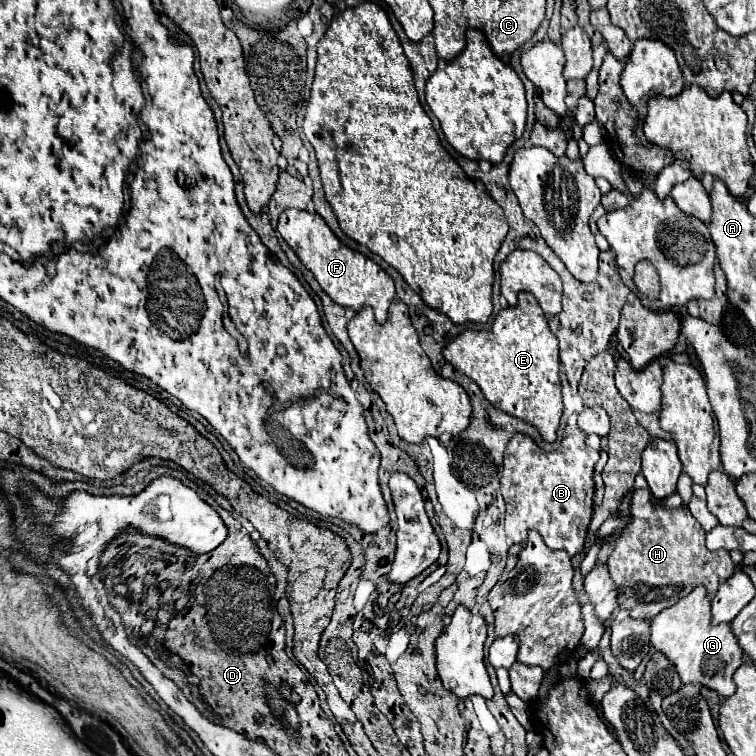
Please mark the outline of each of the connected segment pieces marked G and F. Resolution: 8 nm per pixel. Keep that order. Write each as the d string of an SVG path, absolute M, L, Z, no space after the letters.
M698 587L676 605L658 613L658 617L652 619L652 627L650 627L652 645L656 647L656 651L666 653L666 657L674 663L682 683L710 687L720 697L728 699L736 691L736 683L732 675L742 665L744 651L738 645L738 639L734 637L734 633L730 633L728 623L712 625L710 603L712 603L712 597L706 593L706 589Z
M286 209L280 215L278 231L284 237L284 241L292 247L292 251L298 255L298 259L304 263L304 267L316 277L320 287L338 305L350 307L354 311L360 311L364 305L370 305L374 309L376 321L378 323L386 321L388 307L394 297L394 281L372 259L368 259L358 251L352 251L342 241L338 241L338 237L330 231L326 221L318 213Z

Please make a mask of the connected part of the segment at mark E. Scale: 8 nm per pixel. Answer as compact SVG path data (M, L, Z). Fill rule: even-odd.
M520 293L518 295L518 305L516 307L508 307L502 309L490 331L464 331L460 333L452 343L448 343L444 347L444 357L450 365L454 365L454 369L458 369L460 373L468 375L484 393L484 397L500 411L514 415L530 425L534 425L542 439L546 443L554 443L556 441L556 429L558 429L558 421L562 417L564 405L562 405L562 385L560 385L560 361L558 361L558 339L554 337L554 333L548 327L546 315L540 309L538 301L534 299L532 293Z

